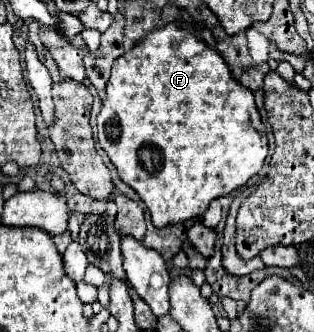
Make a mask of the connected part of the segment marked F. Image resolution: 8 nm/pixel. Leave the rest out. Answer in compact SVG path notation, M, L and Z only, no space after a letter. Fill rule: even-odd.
M175 23L153 29L113 63L107 97L97 115L97 141L117 167L119 177L143 199L155 227L201 217L213 199L231 193L257 175L269 151L253 91L233 79L215 49Z

